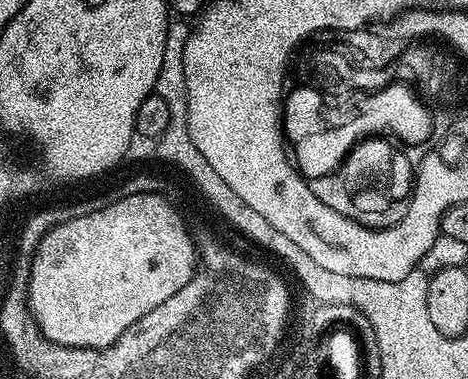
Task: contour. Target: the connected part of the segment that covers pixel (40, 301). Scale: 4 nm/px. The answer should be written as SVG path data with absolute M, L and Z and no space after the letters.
M159 194L145 195L122 195L118 200L107 202L106 207L99 211L87 210L84 215L67 217L60 225L56 225L40 241L38 251L34 254L34 260L29 267L30 276L29 289L29 311L34 315L35 321L42 332L42 335L50 342L59 343L62 346L74 347L108 347L112 346L128 329L133 322L138 321L144 313L149 310L159 310L163 305L169 304L172 293L180 293L186 290L188 281L196 274L196 246L191 232L186 232L186 223L178 216L176 208L170 204L169 198Z

